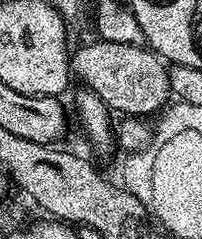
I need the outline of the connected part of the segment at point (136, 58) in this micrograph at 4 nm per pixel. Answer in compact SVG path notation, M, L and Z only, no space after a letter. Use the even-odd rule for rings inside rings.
M93 40L72 53L72 73L86 83L114 113L129 118L145 118L162 111L170 101L171 83L164 61L148 47L108 40Z

